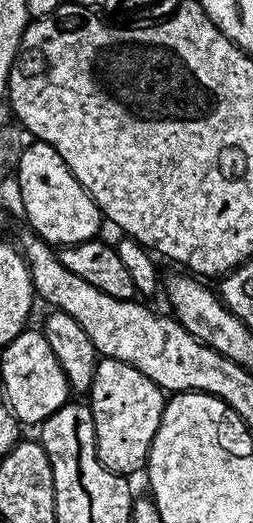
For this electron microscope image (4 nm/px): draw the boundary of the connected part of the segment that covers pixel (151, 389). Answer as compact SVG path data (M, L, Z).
M98 359L87 403L93 412L97 453L107 470L130 474L146 467L166 399L166 393L151 382L151 378L135 370L135 366L127 366L127 362L118 360Z

